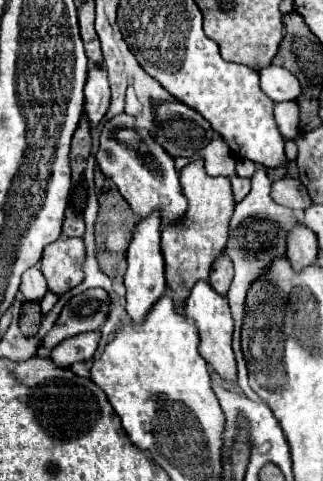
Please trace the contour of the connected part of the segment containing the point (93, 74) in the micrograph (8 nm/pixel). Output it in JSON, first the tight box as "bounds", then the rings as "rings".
{"bounds":[84,65,110,127],"rings":[[[90,65],[84,93],[86,93],[84,117],[88,119],[90,127],[98,127],[98,123],[104,119],[104,115],[110,107],[110,85],[108,85],[108,77],[106,77],[106,69]]]}

